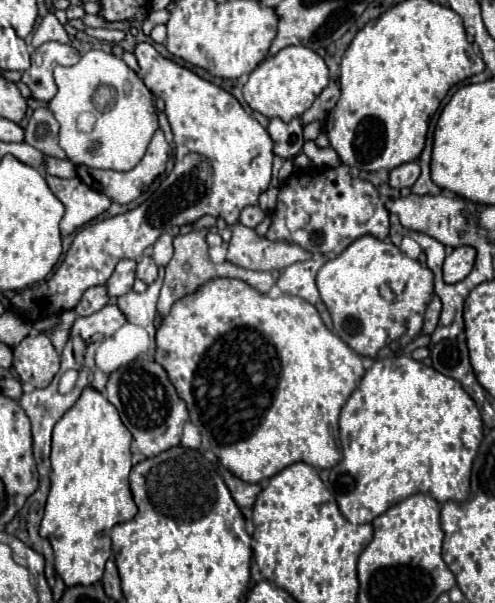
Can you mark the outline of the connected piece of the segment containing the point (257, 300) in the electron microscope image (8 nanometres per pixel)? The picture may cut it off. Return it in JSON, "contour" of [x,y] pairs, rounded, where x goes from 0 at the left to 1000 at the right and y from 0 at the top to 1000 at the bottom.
{"contour":[[[432,463],[428,469],[420,469],[420,476],[404,476],[396,489],[364,496],[364,502],[347,509],[339,526],[327,529],[327,539],[319,542],[315,552],[315,599],[339,615],[339,625],[347,629],[360,655],[376,665],[384,682],[384,698],[408,718],[408,745],[432,748],[436,758],[448,765],[448,771],[461,774],[473,788],[485,788],[485,794],[501,794],[501,801],[529,801],[533,794],[545,794],[549,788],[566,784],[574,774],[602,765],[622,768],[634,778],[671,778],[691,761],[691,751],[683,751],[683,738],[675,728],[675,721],[683,721],[685,716],[687,678],[703,665],[711,648],[727,638],[727,629],[735,625],[735,605],[731,592],[715,585],[683,556],[675,556],[655,539],[638,509],[618,496],[594,489],[566,489],[549,496],[541,489],[509,483],[509,476],[485,469],[485,463]]]}

